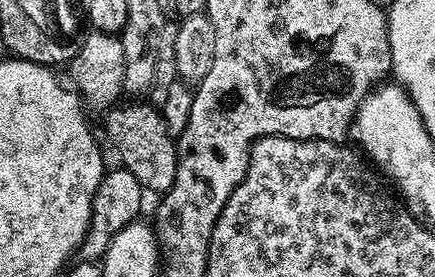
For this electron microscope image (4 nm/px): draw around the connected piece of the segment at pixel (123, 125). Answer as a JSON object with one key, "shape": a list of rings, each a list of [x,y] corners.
{"shape":[[[150,104],[143,106],[116,105],[106,111],[107,138],[115,145],[119,153],[122,169],[133,172],[137,180],[143,185],[144,191],[162,196],[169,188],[173,188],[173,180],[177,176],[177,142],[163,119],[163,115],[156,107]]]}

